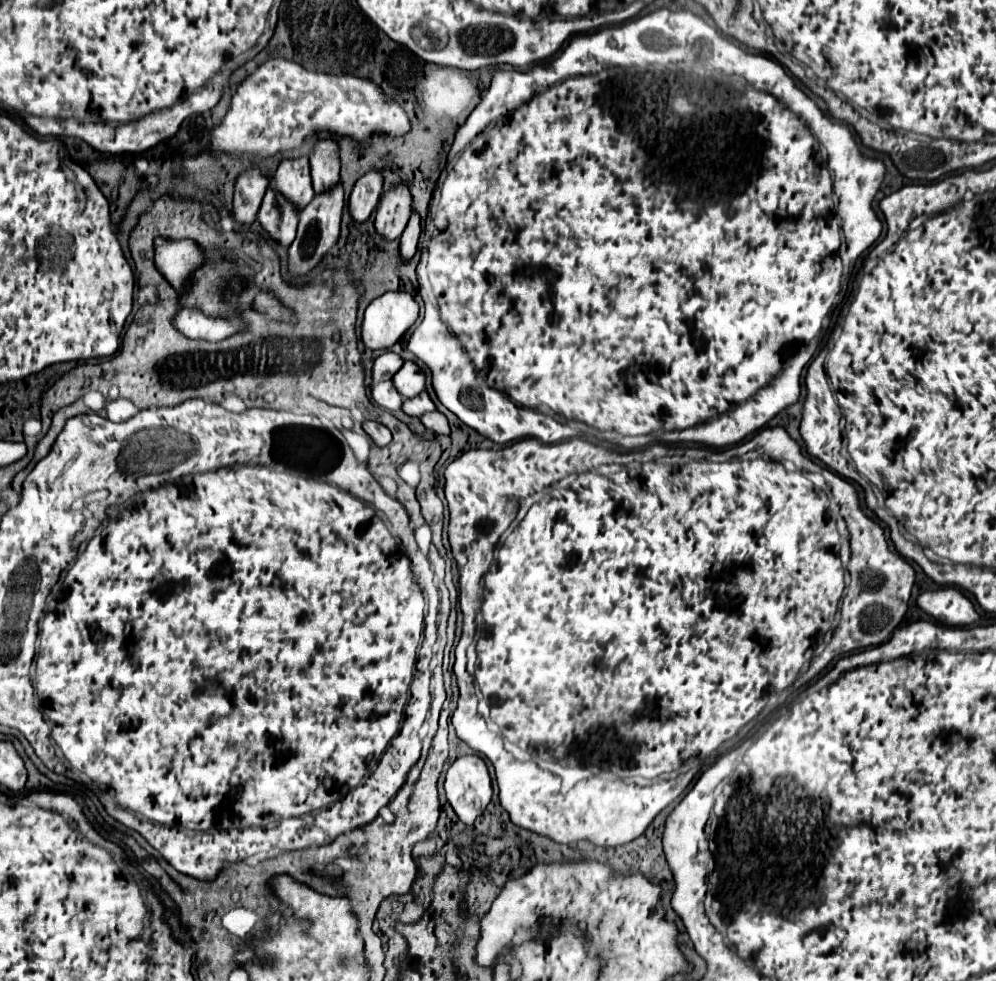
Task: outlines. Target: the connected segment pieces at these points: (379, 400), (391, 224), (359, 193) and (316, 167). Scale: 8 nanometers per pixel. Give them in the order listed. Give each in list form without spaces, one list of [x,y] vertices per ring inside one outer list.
[[[390,380],[378,382],[372,386],[372,400],[376,406],[380,406],[388,412],[400,410],[400,406],[402,406],[402,396],[398,394],[398,390],[394,388],[394,384]]]
[[[396,186],[394,190],[388,190],[378,208],[376,208],[376,218],[374,226],[376,232],[386,240],[398,240],[412,216],[412,196],[406,186]]]
[[[378,172],[364,174],[354,184],[354,190],[348,200],[350,216],[354,218],[354,222],[362,224],[370,218],[370,214],[374,212],[374,208],[380,200],[380,194],[382,194],[382,174],[378,174]]]
[[[322,140],[316,144],[310,156],[312,164],[312,186],[316,194],[328,192],[340,184],[340,160],[336,154],[336,144],[332,140]]]

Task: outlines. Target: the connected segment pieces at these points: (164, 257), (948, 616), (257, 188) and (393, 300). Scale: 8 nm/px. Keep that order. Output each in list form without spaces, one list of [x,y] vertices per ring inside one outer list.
[[[162,240],[156,242],[156,268],[164,274],[164,278],[176,288],[182,290],[190,282],[190,274],[202,264],[204,254],[200,246],[194,246],[192,240]]]
[[[940,588],[918,596],[918,606],[944,626],[970,626],[980,620],[972,602],[956,588]]]
[[[250,170],[246,174],[242,174],[238,180],[236,180],[236,192],[234,192],[234,220],[240,222],[240,224],[252,224],[256,220],[256,214],[258,214],[258,208],[260,208],[260,202],[264,198],[268,190],[268,178],[262,176],[262,170]]]
[[[386,292],[364,312],[362,342],[368,350],[392,348],[418,318],[418,304],[406,292]]]

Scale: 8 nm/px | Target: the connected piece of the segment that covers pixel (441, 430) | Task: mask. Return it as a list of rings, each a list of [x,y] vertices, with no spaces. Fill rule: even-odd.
[[[434,410],[434,412],[430,412],[430,414],[424,414],[420,420],[422,420],[422,424],[424,424],[428,430],[432,430],[432,432],[436,432],[436,434],[450,434],[448,420],[446,420],[444,414],[440,414],[438,410]]]

